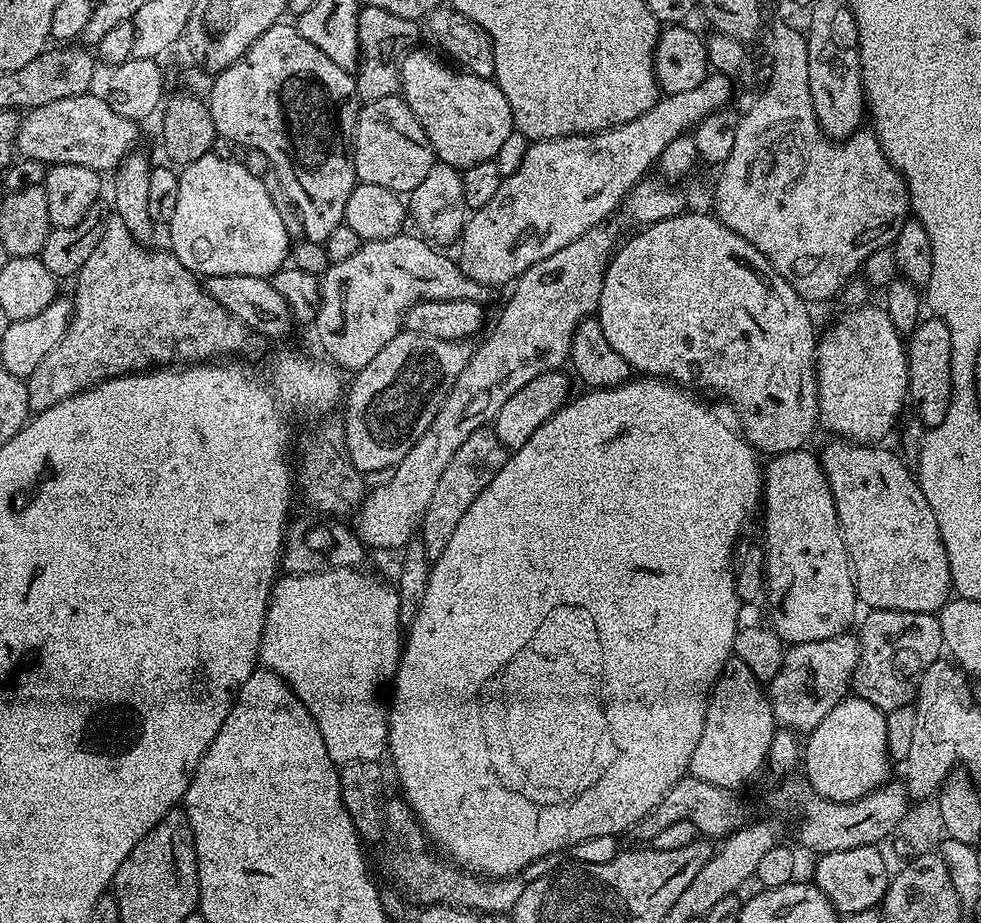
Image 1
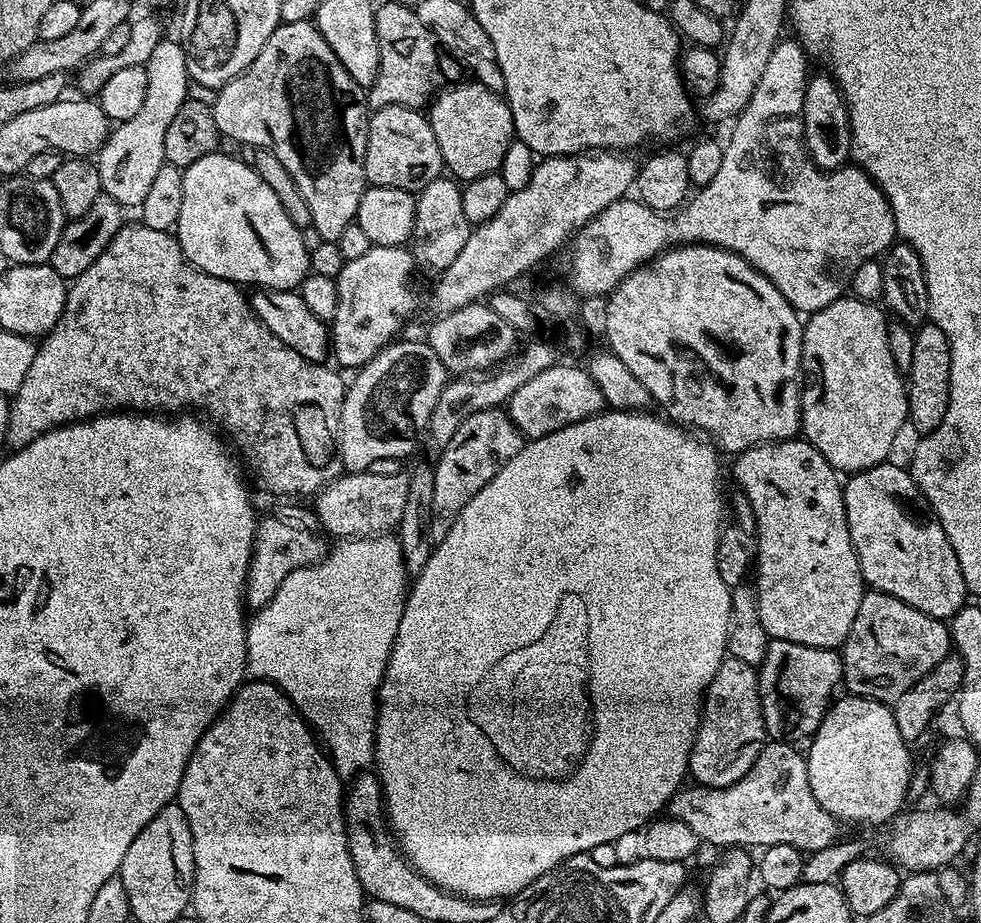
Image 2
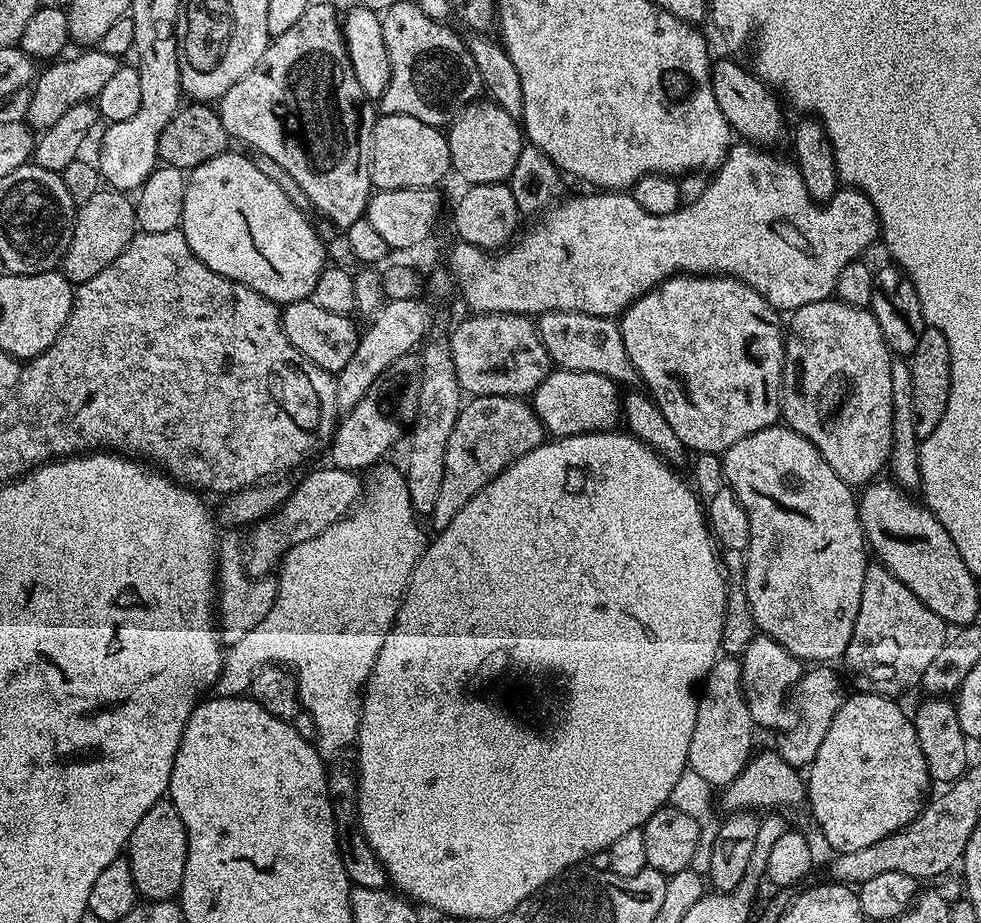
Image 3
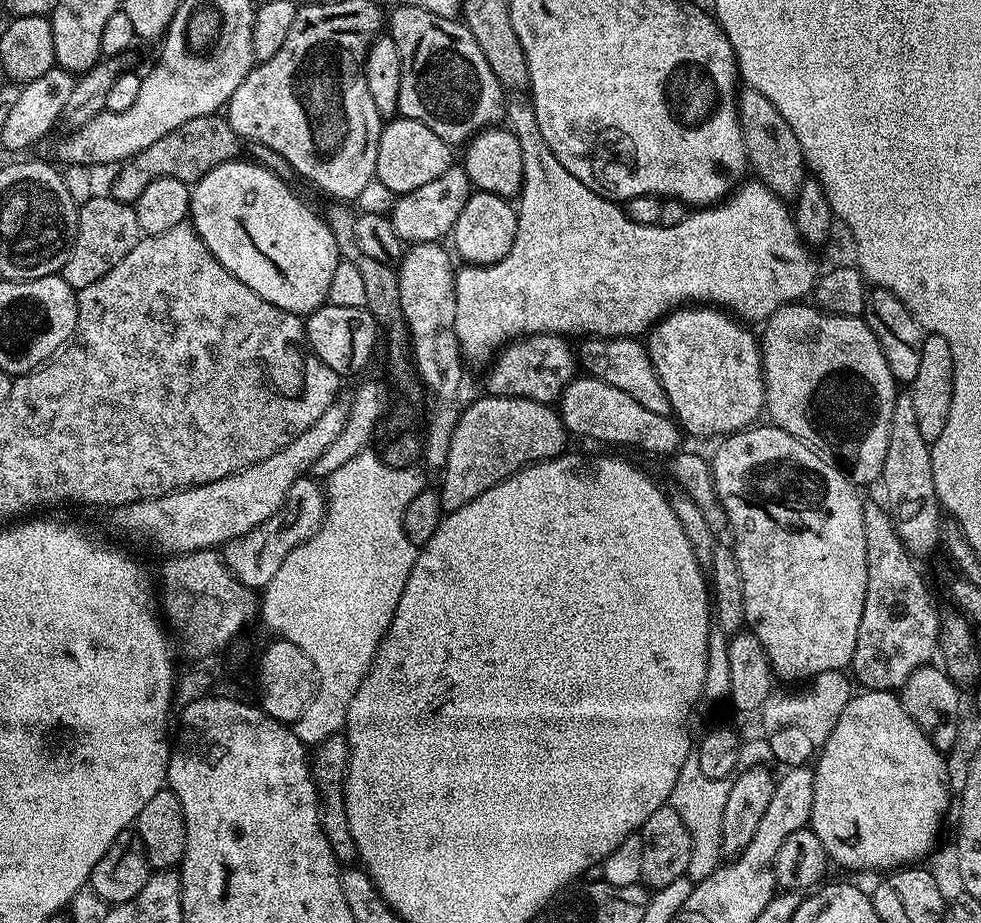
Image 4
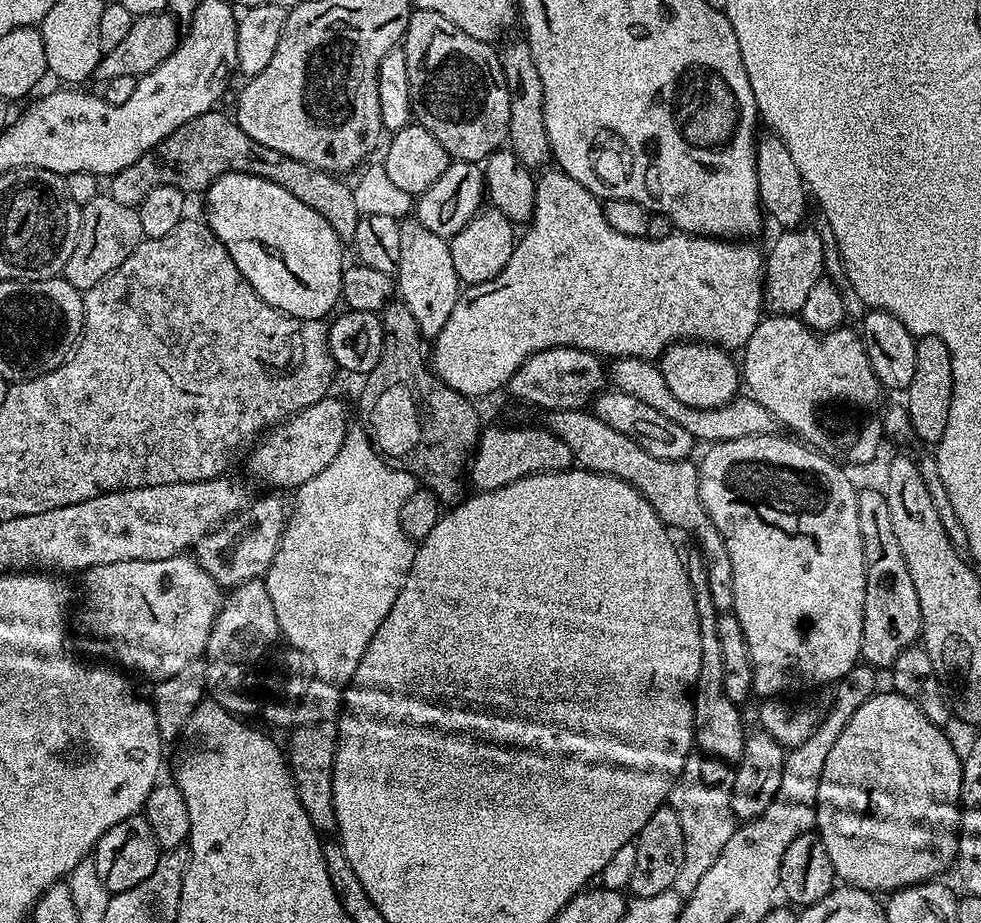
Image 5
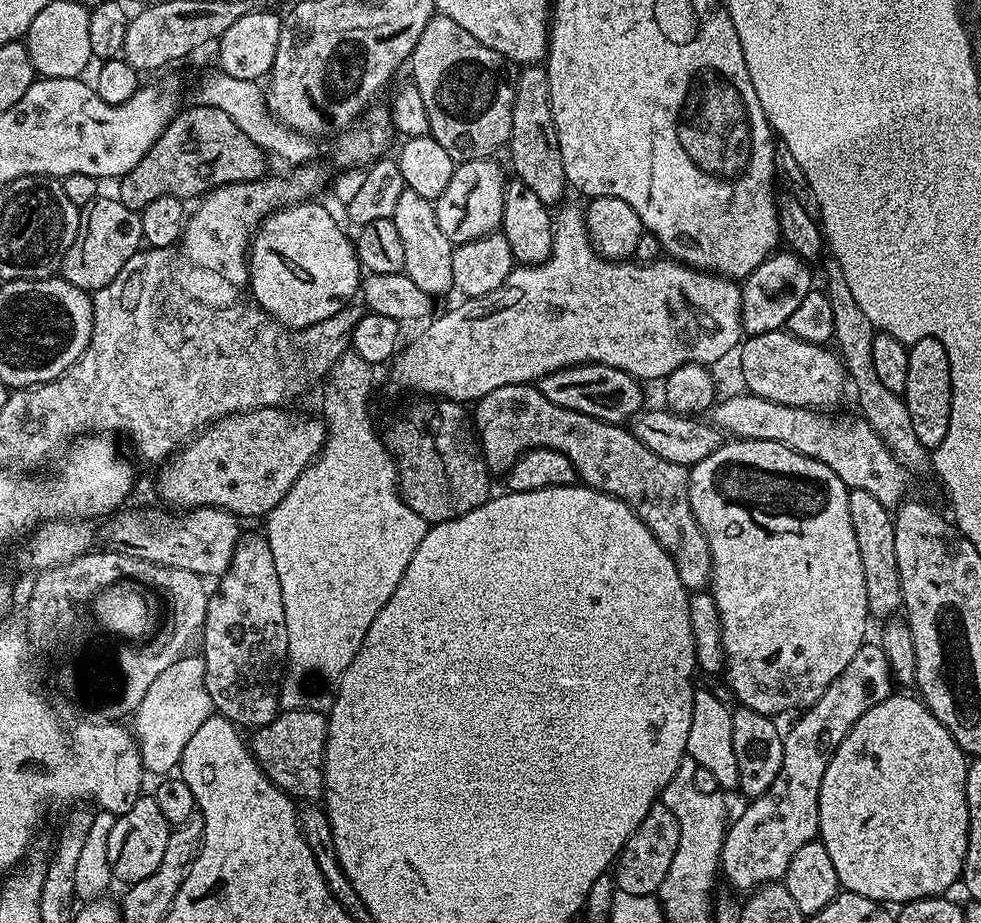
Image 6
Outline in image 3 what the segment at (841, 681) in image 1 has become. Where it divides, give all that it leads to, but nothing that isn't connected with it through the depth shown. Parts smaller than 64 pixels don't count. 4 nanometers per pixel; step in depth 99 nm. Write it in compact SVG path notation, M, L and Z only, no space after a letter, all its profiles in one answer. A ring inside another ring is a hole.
M763 634L756 635L750 642L750 646L746 646L739 661L744 697L750 706L752 723L760 730L764 730L764 728L787 729L790 722L788 722L787 714L784 713L784 703L789 703L789 693L793 691L796 683L800 680L802 661L786 651L781 644L774 642L774 638Z

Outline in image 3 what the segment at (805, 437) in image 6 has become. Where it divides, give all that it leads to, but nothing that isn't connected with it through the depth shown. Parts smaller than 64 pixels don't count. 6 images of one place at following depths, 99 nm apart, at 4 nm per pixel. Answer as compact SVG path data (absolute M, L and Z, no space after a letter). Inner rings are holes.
M558 310L541 312L535 326L542 338L542 346L546 346L548 357L557 369L602 374L617 386L637 383L636 367L630 362L630 354L626 354L626 346L622 346L620 326L613 317Z

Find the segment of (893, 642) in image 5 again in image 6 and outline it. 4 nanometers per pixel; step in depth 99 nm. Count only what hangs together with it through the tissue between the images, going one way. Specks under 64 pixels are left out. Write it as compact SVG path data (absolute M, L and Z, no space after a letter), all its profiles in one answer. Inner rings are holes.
M851 489L848 494L850 502L850 522L854 522L854 539L858 542L858 554L862 554L862 574L866 578L866 598L868 599L869 617L880 619L880 622L895 617L901 611L904 599L902 598L902 582L898 574L898 557L894 551L894 516L889 508L882 506L870 490Z

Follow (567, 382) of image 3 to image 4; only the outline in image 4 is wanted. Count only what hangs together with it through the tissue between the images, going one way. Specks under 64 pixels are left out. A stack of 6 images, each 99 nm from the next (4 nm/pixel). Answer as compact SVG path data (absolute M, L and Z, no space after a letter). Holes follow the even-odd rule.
M587 374L577 375L565 386L558 399L558 411L560 421L573 437L589 436L604 444L629 444L632 448L667 454L675 453L681 447L682 432L672 416L654 414L646 410L646 406L634 402L630 394L618 390L618 386L610 386L610 382L602 382Z

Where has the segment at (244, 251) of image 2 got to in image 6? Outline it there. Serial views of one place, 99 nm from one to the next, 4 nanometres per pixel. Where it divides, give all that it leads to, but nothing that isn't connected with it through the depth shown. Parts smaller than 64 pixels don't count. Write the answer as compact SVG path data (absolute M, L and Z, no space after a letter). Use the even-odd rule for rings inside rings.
M305 202L303 204L289 204L287 208L281 208L272 213L270 216L264 217L260 221L260 227L257 228L255 236L250 241L248 250L248 284L252 288L251 299L255 301L259 307L263 308L277 324L288 330L299 330L308 328L314 322L322 322L322 318L330 318L334 314L338 314L338 310L342 310L344 305L353 299L352 296L357 295L358 289L362 284L362 269L360 267L360 259L356 257L355 243L340 229L340 224L323 208L322 205L316 204L320 202Z

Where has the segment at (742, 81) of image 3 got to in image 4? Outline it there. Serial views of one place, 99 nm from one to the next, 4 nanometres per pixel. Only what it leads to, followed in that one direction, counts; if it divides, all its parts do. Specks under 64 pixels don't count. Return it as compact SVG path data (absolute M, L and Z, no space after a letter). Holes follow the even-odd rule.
M744 86L739 89L736 97L736 109L751 175L777 196L795 198L806 179L806 165L798 138L782 114L778 113L778 106L774 106L770 98L758 94L758 90Z

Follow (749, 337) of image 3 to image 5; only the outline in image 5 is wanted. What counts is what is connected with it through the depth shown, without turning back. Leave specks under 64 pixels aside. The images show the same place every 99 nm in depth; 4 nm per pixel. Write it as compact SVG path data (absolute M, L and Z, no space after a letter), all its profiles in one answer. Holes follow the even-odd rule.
M677 342L671 344L659 357L662 378L666 378L666 386L670 386L678 398L678 402L686 402L686 406L699 408L718 408L735 400L742 388L742 372L732 361L733 353L715 344L703 342Z

